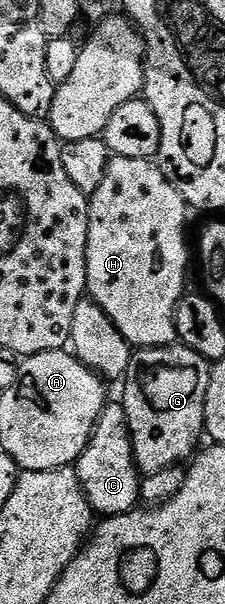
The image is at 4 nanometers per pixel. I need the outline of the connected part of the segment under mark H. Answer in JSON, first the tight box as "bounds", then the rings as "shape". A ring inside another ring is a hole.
{"bounds":[86,157,190,348],"shape":[[[130,157],[109,158],[106,177],[102,177],[102,185],[90,197],[88,205],[88,244],[86,245],[86,277],[88,278],[87,294],[114,321],[118,333],[126,337],[133,348],[170,347],[177,342],[176,337],[176,306],[186,294],[184,278],[188,275],[188,243],[184,240],[184,226],[188,223],[190,208],[183,197],[170,185],[170,181],[161,173],[159,166],[150,159],[131,159]]]}

